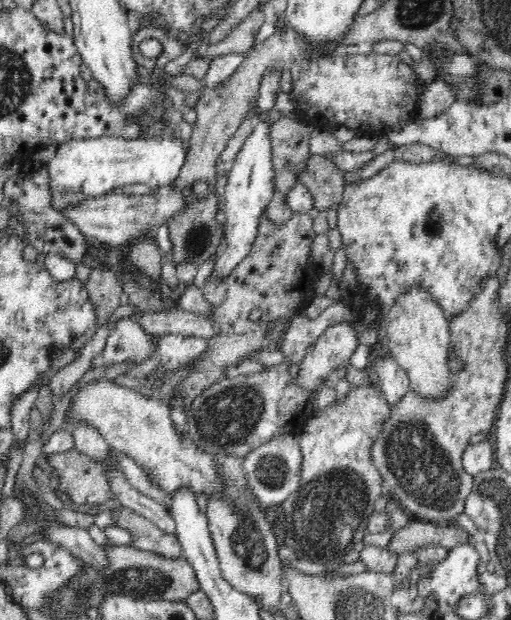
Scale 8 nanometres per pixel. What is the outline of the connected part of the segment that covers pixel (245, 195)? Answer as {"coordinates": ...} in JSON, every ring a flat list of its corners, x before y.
{"coordinates":[[273,69,264,75,258,92,258,117,253,123,253,131,245,140,243,147,229,165,228,181,224,189,224,212,226,249,216,260,211,278,224,278,248,256,252,244,258,236,258,224,262,212,267,210,274,194,274,165,272,165,272,147,270,123,267,122,269,110,275,108,276,93,280,91,280,77,283,72]]}

